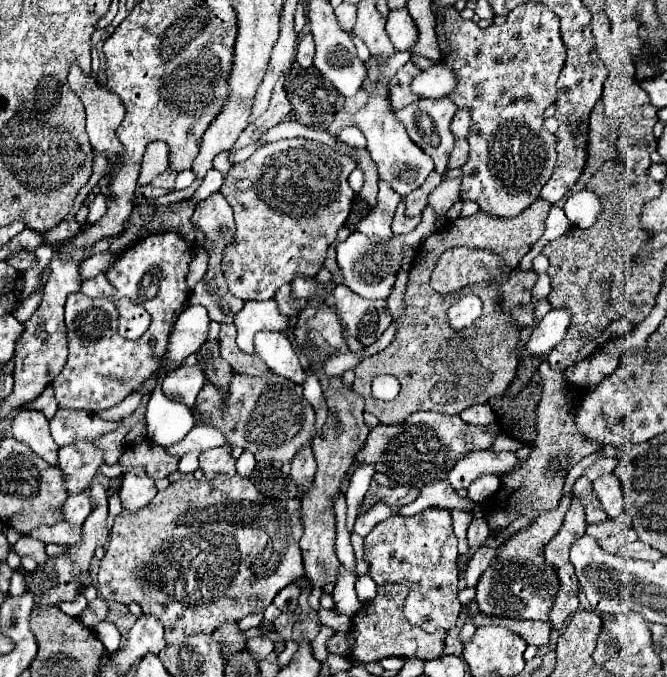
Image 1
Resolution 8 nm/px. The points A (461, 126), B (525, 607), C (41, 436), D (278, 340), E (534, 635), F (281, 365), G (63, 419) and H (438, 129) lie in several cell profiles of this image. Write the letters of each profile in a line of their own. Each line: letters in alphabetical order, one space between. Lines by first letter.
A
B
C
D F
E
G
H

